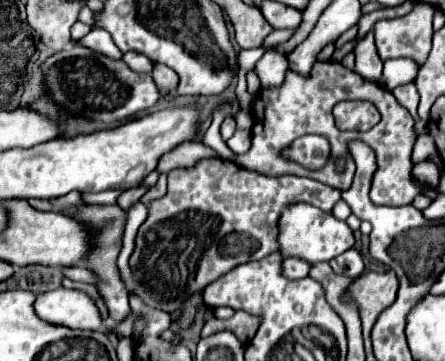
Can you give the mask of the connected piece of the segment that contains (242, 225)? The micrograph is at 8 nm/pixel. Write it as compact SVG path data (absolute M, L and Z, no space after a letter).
M203 158L191 168L175 168L169 172L167 194L149 204L149 216L139 226L135 238L135 250L129 258L133 294L143 300L145 306L177 312L189 296L203 292L207 284L215 282L225 272L249 260L261 260L277 252L277 220L287 204L307 202L315 204L323 212L331 212L335 202L341 198L337 188L321 184L311 178L299 176L265 176L253 170L245 170L235 162L223 158Z

